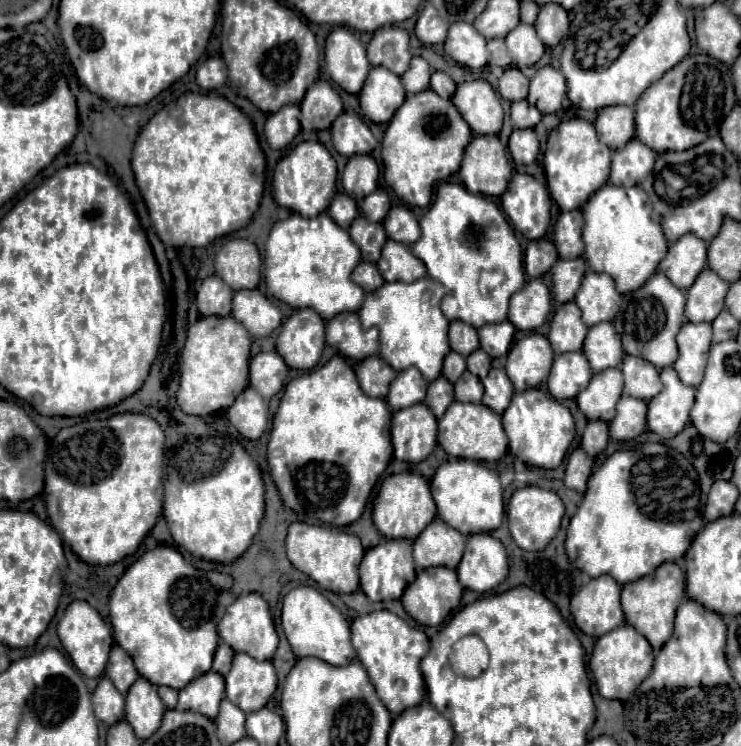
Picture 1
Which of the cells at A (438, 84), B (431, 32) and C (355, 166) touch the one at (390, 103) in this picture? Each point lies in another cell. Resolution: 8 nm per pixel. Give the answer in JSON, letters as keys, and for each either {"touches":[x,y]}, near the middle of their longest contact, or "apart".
{"A":"apart","B":"apart","C":"apart"}

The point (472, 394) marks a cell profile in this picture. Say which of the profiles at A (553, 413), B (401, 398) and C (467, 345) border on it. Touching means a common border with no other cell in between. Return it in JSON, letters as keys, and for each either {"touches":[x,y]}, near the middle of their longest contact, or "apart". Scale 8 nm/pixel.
{"A":"apart","B":"apart","C":"apart"}

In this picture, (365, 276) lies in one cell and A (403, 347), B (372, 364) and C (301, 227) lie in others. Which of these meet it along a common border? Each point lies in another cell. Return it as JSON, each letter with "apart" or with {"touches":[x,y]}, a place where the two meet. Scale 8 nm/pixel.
{"A":{"touches":[375,289]},"B":"apart","C":{"touches":[355,281]}}

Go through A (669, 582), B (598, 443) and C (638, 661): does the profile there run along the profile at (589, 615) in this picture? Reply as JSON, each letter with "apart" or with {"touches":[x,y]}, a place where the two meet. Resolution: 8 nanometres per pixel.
{"A":{"touches":[621,604]},"B":"apart","C":{"touches":[611,630]}}

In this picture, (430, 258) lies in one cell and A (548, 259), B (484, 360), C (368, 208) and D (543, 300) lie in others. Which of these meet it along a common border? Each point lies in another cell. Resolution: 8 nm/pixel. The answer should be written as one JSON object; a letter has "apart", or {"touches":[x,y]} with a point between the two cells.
{"A":{"touches":[524,265]},"B":"apart","C":"apart","D":{"touches":[512,295]}}

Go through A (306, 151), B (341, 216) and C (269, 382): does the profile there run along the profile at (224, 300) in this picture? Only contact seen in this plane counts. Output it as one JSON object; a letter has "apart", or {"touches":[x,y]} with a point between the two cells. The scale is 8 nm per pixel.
{"A":"apart","B":"apart","C":"apart"}

